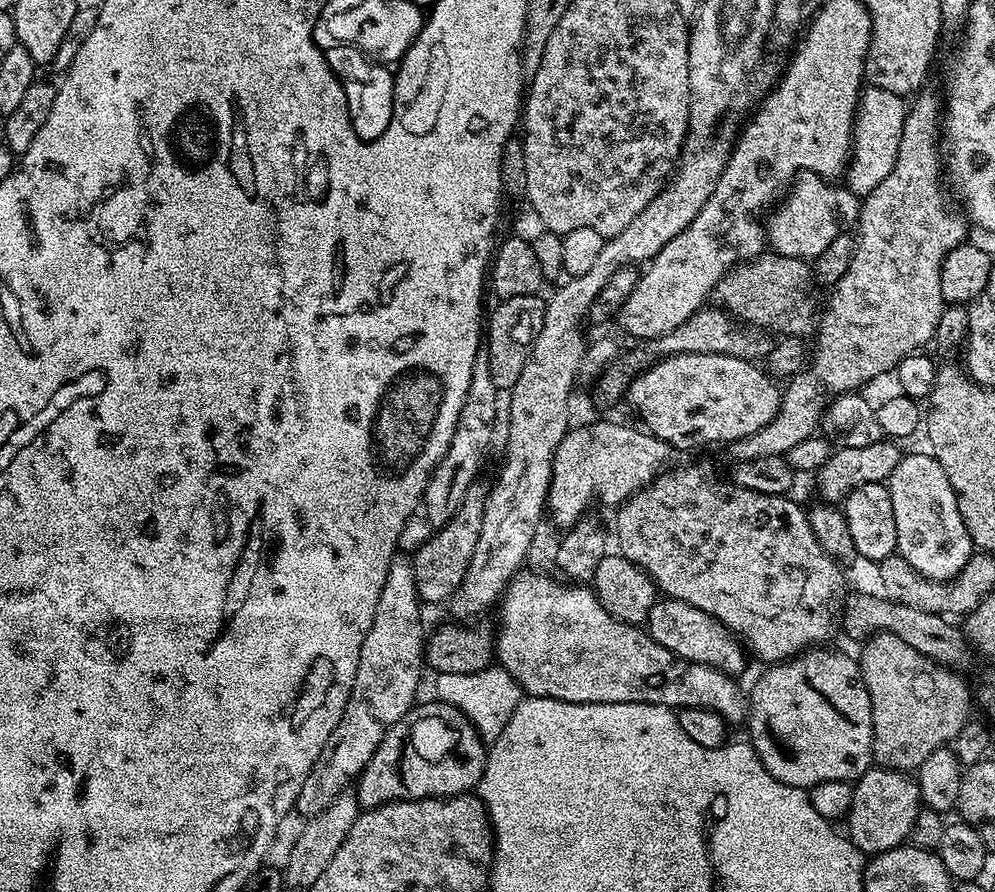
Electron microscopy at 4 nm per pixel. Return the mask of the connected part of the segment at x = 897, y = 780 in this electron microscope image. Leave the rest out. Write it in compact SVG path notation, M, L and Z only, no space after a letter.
M873 766L860 775L852 789L854 802L850 802L846 817L846 836L855 851L885 852L900 847L911 837L914 822L922 811L922 797L919 783L909 773Z

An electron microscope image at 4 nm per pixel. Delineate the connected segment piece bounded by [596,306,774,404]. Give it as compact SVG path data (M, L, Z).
M705 306L699 308L682 326L670 330L653 340L643 341L639 346L632 346L628 353L612 361L599 377L600 385L596 388L596 400L600 404L616 404L625 397L632 380L639 376L649 365L656 364L667 356L684 355L686 352L704 355L732 355L748 361L760 362L768 357L774 340L767 331L755 326L745 326L737 317L723 308Z

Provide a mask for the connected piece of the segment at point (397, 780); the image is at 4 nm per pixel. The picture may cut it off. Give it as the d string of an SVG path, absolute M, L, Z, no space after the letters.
M417 703L412 711L407 712L388 729L378 750L374 750L370 762L355 781L354 795L360 801L361 809L381 808L383 804L390 804L394 800L431 800L445 796L462 796L471 793L479 785L486 759L485 741L462 710L450 704L433 703Z

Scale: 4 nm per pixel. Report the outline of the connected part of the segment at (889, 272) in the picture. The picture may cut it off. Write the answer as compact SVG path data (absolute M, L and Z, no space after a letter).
M924 90L915 97L916 100L911 101L908 108L908 117L904 120L902 126L902 142L898 146L898 162L894 162L894 170L890 170L890 175L885 181L880 182L874 190L870 190L868 195L860 201L860 216L854 225L854 239L856 249L850 258L850 266L846 270L846 274L842 274L842 278L831 289L832 297L828 300L828 305L823 305L822 311L818 316L818 323L814 333L814 341L816 340L816 349L811 349L810 359L805 367L801 368L795 376L787 381L788 384L783 385L782 395L780 398L780 408L774 414L774 418L770 423L758 430L749 437L738 438L727 445L729 461L732 462L750 462L752 458L770 458L771 456L787 457L790 450L794 450L794 446L798 446L798 442L802 442L806 438L817 435L818 429L821 427L824 419L824 411L828 405L838 396L844 395L845 392L855 392L863 389L863 384L868 384L871 380L879 378L883 372L891 373L896 365L902 362L902 358L919 353L923 344L931 345L936 335L936 327L938 326L938 318L942 318L945 305L942 303L942 286L940 285L940 271L942 270L942 262L946 258L946 254L950 254L950 250L954 250L959 244L965 243L969 239L968 228L969 221L966 219L963 211L954 207L953 201L950 199L949 193L946 191L945 185L942 183L942 148L938 141L942 136L942 100L935 96L934 93Z

